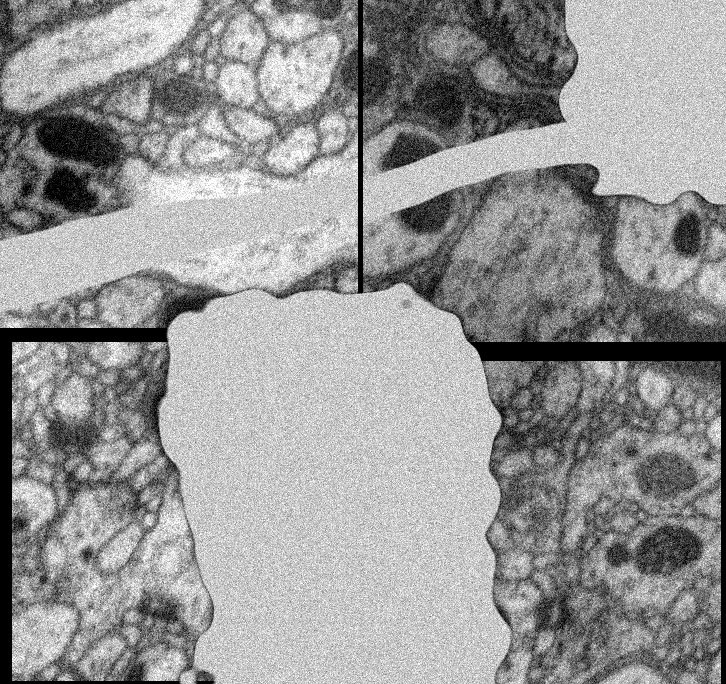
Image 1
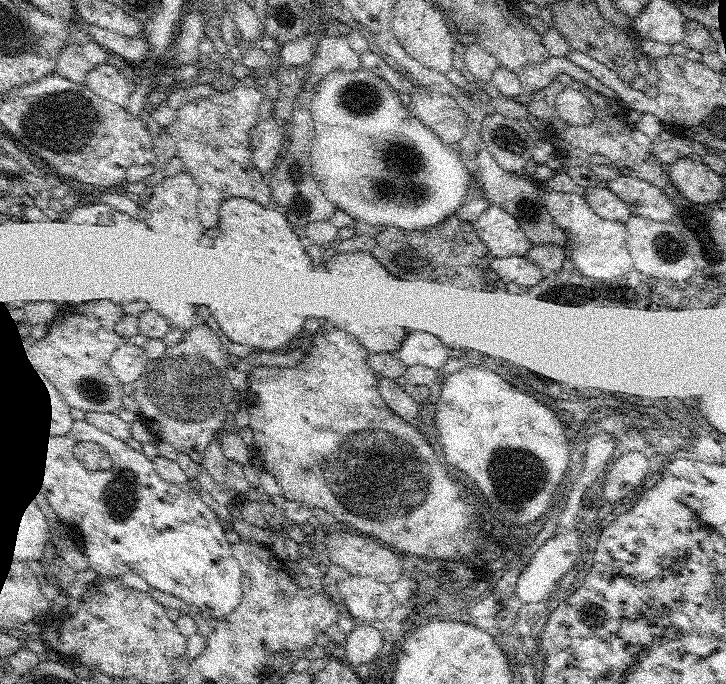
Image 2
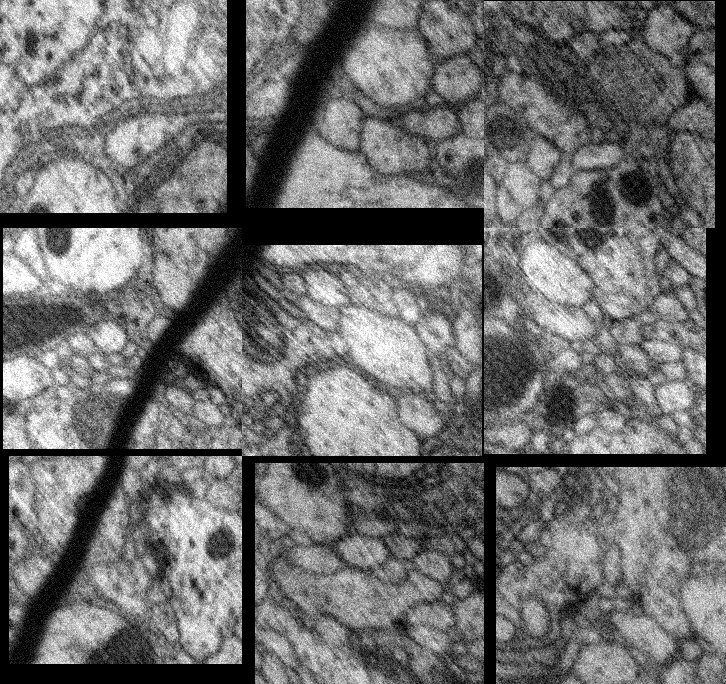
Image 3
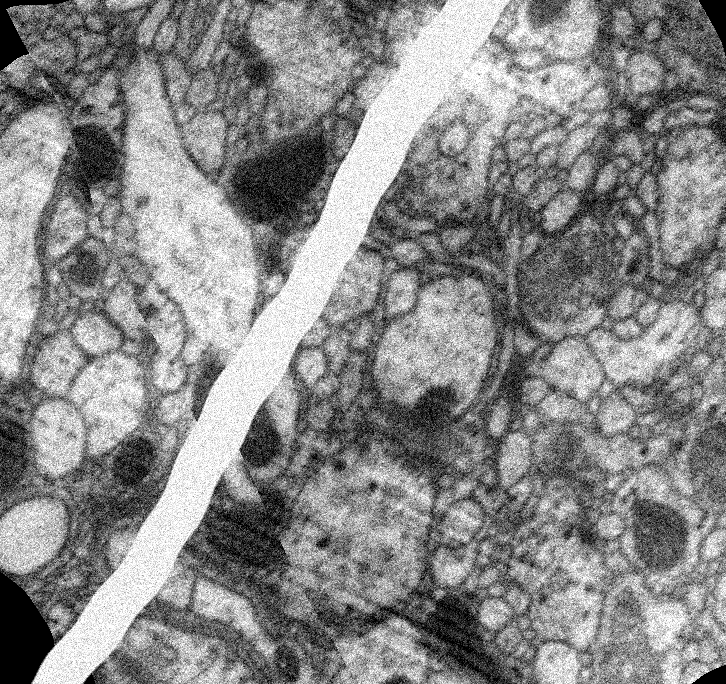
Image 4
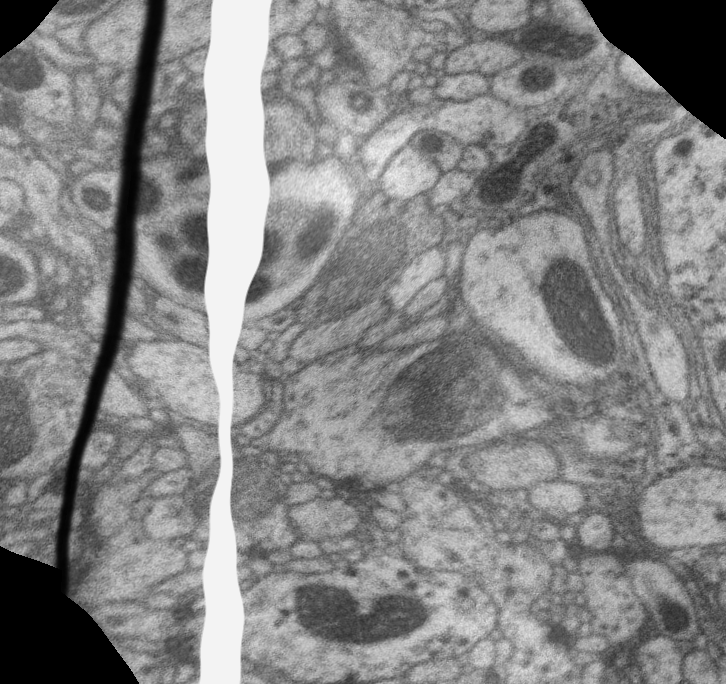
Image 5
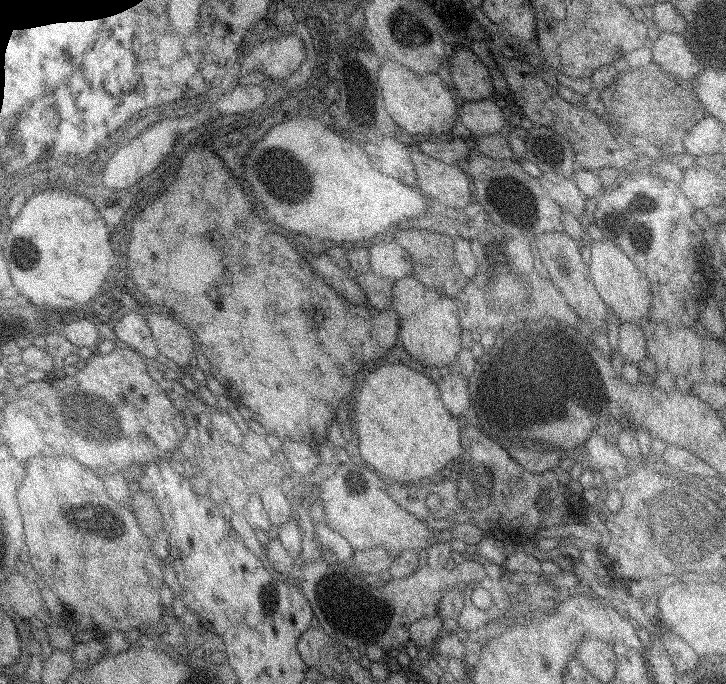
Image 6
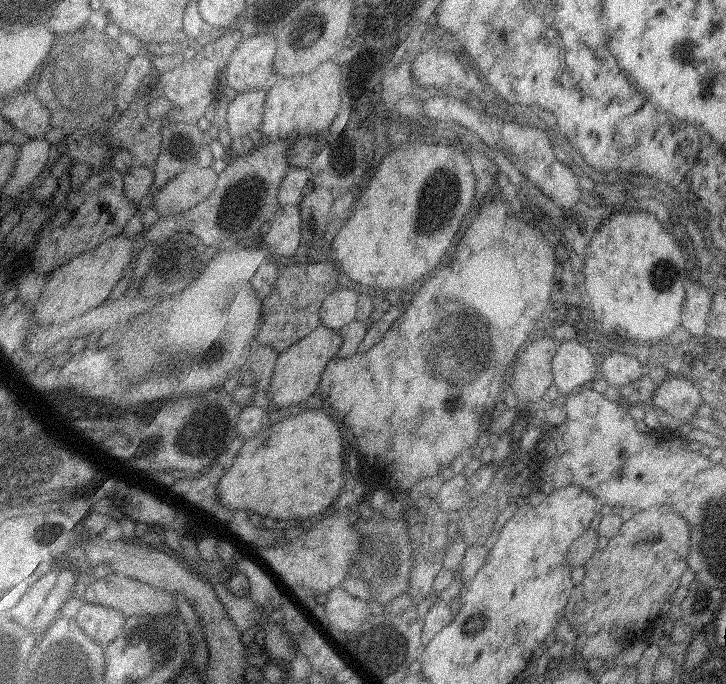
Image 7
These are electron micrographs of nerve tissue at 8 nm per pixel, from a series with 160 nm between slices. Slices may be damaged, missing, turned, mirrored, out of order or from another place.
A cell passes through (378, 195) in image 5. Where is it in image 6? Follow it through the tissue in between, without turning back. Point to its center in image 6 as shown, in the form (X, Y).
(434, 263)

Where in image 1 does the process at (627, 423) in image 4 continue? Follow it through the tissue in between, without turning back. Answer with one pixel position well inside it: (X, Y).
(513, 565)

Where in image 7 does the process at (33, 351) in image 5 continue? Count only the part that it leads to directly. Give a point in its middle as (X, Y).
(130, 597)

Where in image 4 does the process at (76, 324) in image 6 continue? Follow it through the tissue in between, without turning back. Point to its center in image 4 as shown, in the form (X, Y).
(495, 615)

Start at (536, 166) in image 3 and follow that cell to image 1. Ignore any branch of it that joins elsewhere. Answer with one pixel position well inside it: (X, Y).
(132, 102)

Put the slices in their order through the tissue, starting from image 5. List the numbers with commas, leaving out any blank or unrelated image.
5, 2, 7, 6, 3, 1, 4

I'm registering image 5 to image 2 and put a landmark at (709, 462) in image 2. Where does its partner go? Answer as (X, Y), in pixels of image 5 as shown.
(686, 129)

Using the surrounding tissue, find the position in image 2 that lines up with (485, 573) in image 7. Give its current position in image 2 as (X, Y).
(165, 489)

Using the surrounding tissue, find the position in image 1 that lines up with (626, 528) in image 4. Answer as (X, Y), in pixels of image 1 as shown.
(640, 528)

